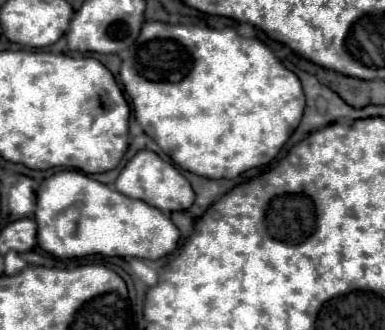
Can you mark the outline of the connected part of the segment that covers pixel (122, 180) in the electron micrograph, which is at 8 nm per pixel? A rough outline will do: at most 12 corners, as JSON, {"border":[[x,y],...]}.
{"border":[[140,150],[114,188],[164,212],[188,210],[190,182]]}

